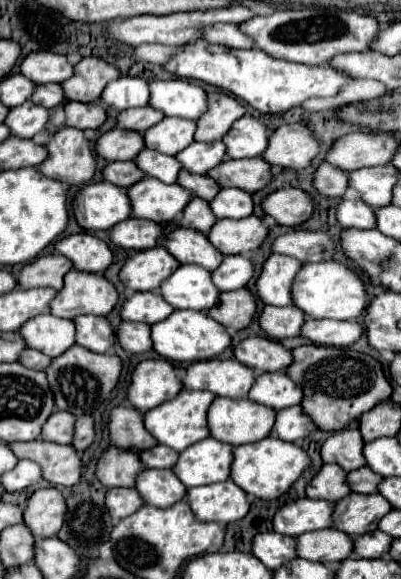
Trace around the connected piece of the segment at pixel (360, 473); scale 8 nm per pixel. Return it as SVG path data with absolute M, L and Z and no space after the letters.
M368 466L364 468L358 468L354 472L348 472L348 478L346 478L348 486L352 492L358 492L358 494L374 494L378 492L378 484L382 482L382 478L370 470Z

